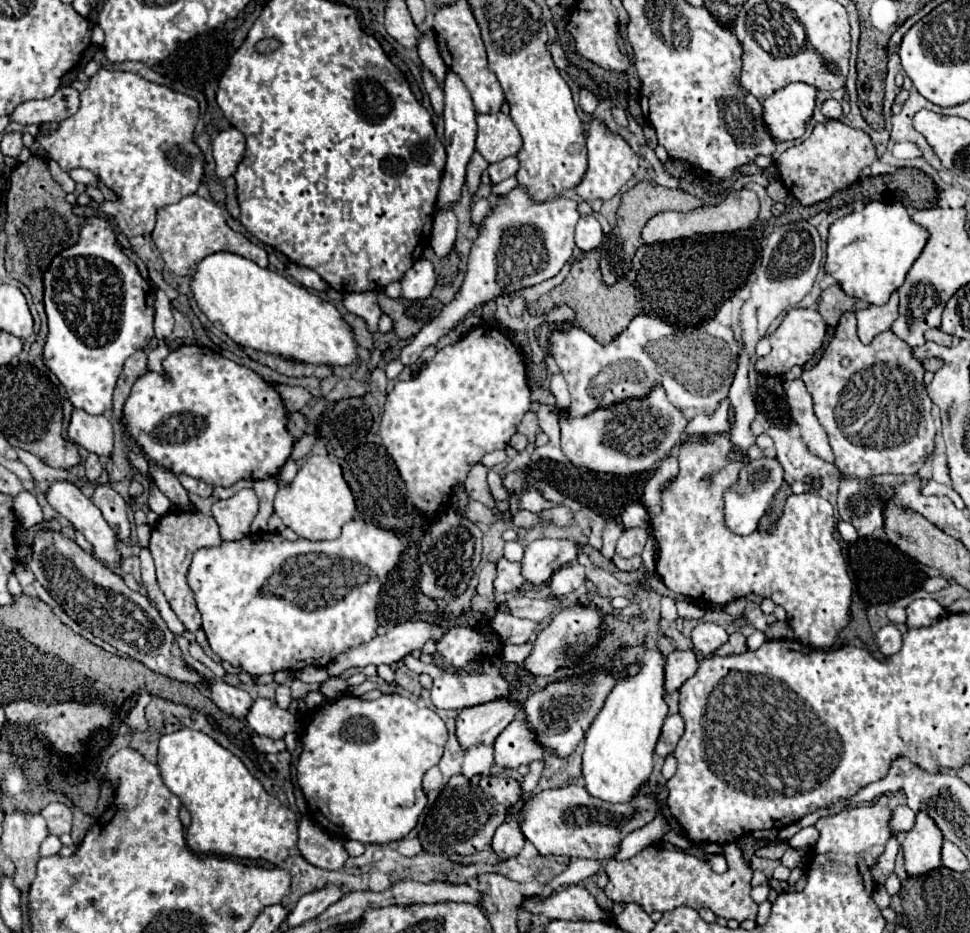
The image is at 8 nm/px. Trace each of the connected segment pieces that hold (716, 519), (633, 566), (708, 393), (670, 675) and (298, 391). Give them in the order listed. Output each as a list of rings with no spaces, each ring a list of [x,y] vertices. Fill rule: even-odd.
[[[704,435],[704,437],[688,437],[682,445],[680,445],[680,453],[678,453],[678,461],[680,461],[680,473],[676,475],[676,479],[670,481],[668,487],[664,487],[662,491],[662,513],[658,517],[652,519],[652,527],[654,527],[654,539],[658,541],[658,565],[656,565],[656,573],[660,575],[660,579],[664,581],[664,585],[674,591],[676,595],[684,595],[684,597],[690,597],[690,599],[700,599],[700,601],[708,601],[712,605],[728,605],[730,601],[738,599],[738,597],[746,597],[746,595],[758,595],[758,597],[770,597],[776,605],[782,605],[786,609],[786,615],[788,615],[788,623],[794,631],[794,637],[800,641],[800,643],[806,643],[810,645],[812,649],[818,649],[818,651],[832,651],[834,649],[834,643],[836,643],[836,637],[838,633],[848,625],[850,621],[850,601],[852,601],[852,581],[846,573],[846,561],[842,557],[842,551],[840,551],[840,543],[834,539],[834,511],[832,511],[832,505],[822,499],[818,493],[802,493],[802,495],[790,495],[786,505],[784,505],[784,513],[782,517],[778,519],[778,523],[772,527],[770,533],[760,533],[760,531],[754,531],[752,535],[748,537],[740,537],[740,535],[734,535],[726,525],[724,525],[724,519],[722,519],[722,509],[724,509],[724,503],[722,503],[722,493],[726,491],[726,487],[730,487],[736,479],[738,479],[738,471],[742,469],[742,461],[728,461],[728,453],[732,449],[732,443],[728,439],[728,435]],[[708,473],[714,475],[712,481],[706,481]]]
[[[614,555],[614,565],[620,569],[620,571],[636,571],[642,567],[642,559],[640,557],[632,557],[632,559],[622,559],[618,555]]]
[[[640,313],[606,345],[600,345],[580,327],[568,327],[552,331],[550,349],[568,381],[572,401],[566,415],[570,419],[586,417],[600,407],[612,407],[620,401],[648,397],[656,385],[664,387],[668,401],[672,401],[686,419],[692,419],[696,415],[712,415],[720,401],[726,399],[736,373],[740,343],[732,327],[720,325],[716,317],[710,317],[704,325],[678,327],[662,317]]]
[[[674,651],[666,655],[664,663],[664,691],[666,697],[682,687],[686,679],[690,679],[698,669],[698,657],[694,651]]]
[[[276,383],[274,387],[280,393],[288,413],[300,411],[310,401],[310,393],[306,389],[302,389],[302,387],[290,387],[290,385],[282,385],[282,383]]]

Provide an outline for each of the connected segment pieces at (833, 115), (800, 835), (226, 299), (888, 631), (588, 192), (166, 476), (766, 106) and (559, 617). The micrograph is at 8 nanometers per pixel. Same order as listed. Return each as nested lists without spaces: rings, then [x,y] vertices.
[[[832,97],[822,103],[820,111],[822,111],[822,115],[828,117],[828,119],[840,119],[840,117],[842,117],[842,107],[840,107],[840,103],[838,103],[836,99],[832,99]]]
[[[804,827],[804,829],[800,829],[792,839],[788,839],[786,843],[788,845],[792,845],[794,849],[812,849],[814,845],[816,845],[816,841],[818,841],[818,831],[816,831],[816,827]]]
[[[214,253],[200,261],[190,285],[198,307],[214,327],[242,347],[328,367],[348,367],[358,359],[354,331],[330,301],[290,283],[284,275],[258,267],[250,259],[234,253]]]
[[[890,623],[890,625],[882,627],[882,629],[876,633],[876,643],[878,643],[882,655],[890,657],[890,655],[894,655],[894,653],[900,651],[900,647],[902,647],[902,635],[900,635],[900,631],[896,629],[896,625]]]
[[[600,121],[588,123],[588,169],[582,183],[576,187],[576,193],[584,199],[610,199],[618,193],[618,189],[636,173],[638,155],[630,149],[630,145],[620,137],[610,133]]]
[[[153,461],[149,462],[149,472],[154,477],[154,483],[158,485],[158,489],[178,507],[178,509],[194,509],[188,491],[180,485],[180,481],[176,479],[174,473],[170,473],[168,469],[156,465]]]
[[[792,83],[762,101],[764,125],[768,125],[768,133],[772,133],[776,143],[800,139],[804,135],[804,127],[814,113],[814,99],[814,87]]]
[[[572,605],[570,609],[558,611],[552,623],[538,635],[532,655],[522,665],[524,671],[532,675],[552,675],[562,665],[572,667],[578,661],[578,657],[586,655],[588,649],[600,639],[600,627],[602,627],[602,619],[598,617],[594,605],[592,607]]]

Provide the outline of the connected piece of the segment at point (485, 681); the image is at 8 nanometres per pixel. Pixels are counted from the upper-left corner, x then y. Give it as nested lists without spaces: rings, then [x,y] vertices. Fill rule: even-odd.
[[[412,655],[402,659],[412,671],[416,673],[428,673],[434,677],[434,687],[432,687],[432,703],[438,709],[466,709],[472,705],[482,705],[484,701],[496,701],[496,697],[508,697],[512,699],[514,693],[508,687],[508,683],[502,679],[500,675],[500,665],[502,661],[496,657],[486,657],[486,661],[482,663],[482,673],[466,673],[466,675],[458,675],[458,673],[444,673],[440,671],[436,665],[424,665],[422,661],[414,659]]]

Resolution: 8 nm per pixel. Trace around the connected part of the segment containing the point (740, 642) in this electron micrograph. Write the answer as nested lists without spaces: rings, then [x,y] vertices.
[[[736,631],[720,649],[716,649],[716,655],[738,655],[744,651],[746,651],[746,637],[740,631]]]

